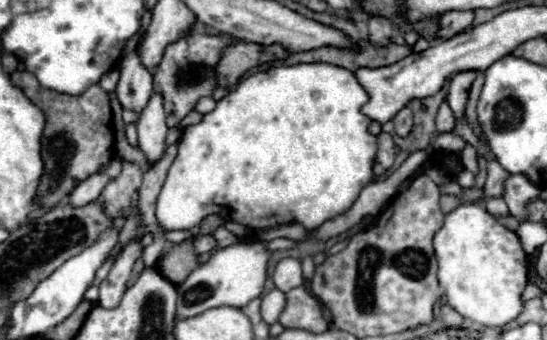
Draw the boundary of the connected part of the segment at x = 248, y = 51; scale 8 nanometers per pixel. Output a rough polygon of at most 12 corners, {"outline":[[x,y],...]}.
{"outline":[[236,42],[218,64],[218,84],[228,88],[254,66],[284,60],[280,44]]}

